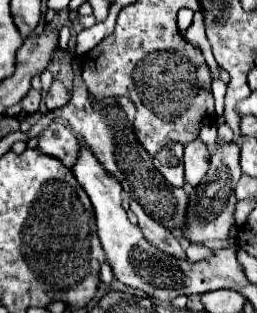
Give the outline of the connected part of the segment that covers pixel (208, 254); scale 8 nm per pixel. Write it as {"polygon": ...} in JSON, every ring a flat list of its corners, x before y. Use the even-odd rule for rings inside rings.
{"polygon":[[193,243,193,245,187,247,187,259,189,261,205,261,205,259,211,259,213,255,215,255,215,251,209,249,209,247,205,247,205,245]]}

